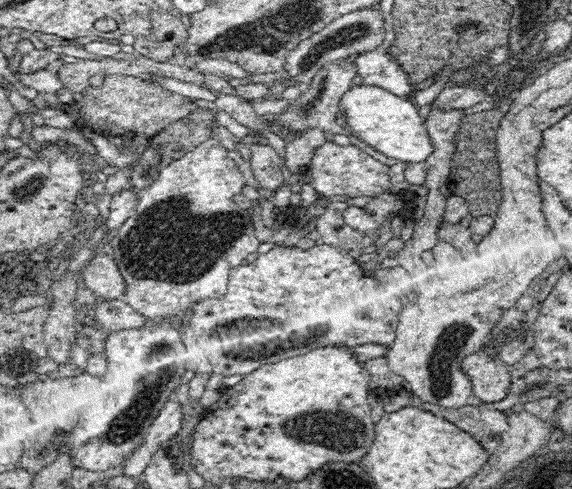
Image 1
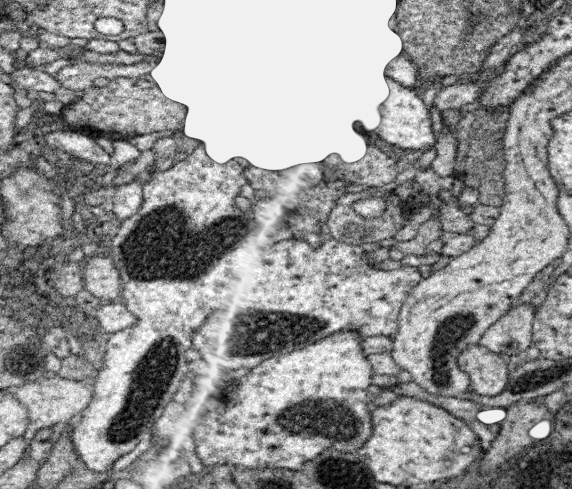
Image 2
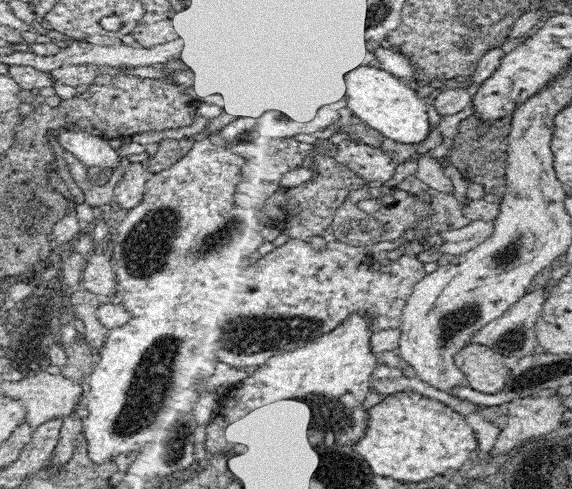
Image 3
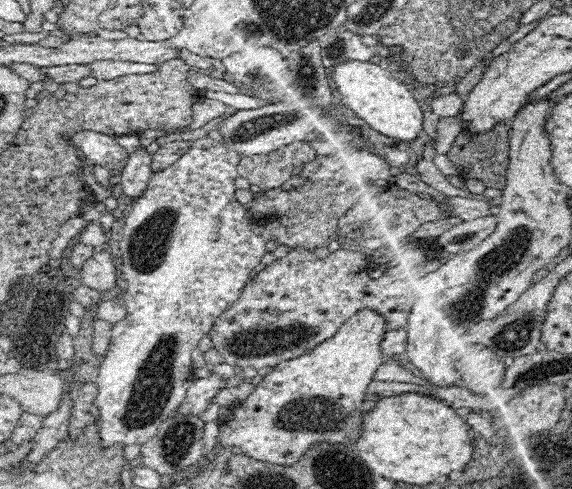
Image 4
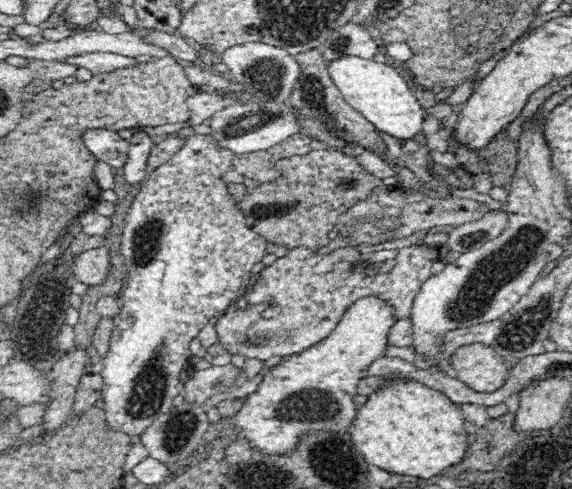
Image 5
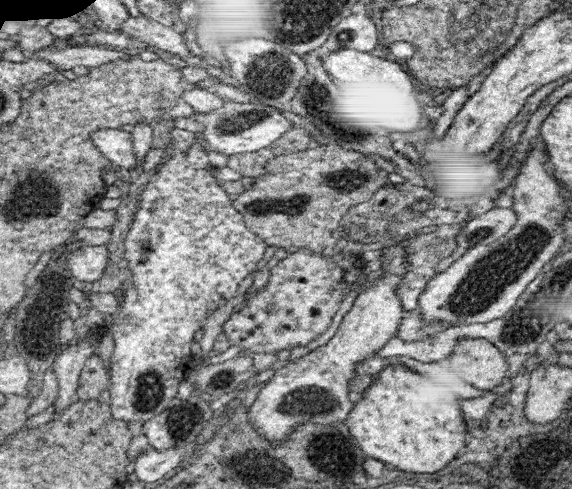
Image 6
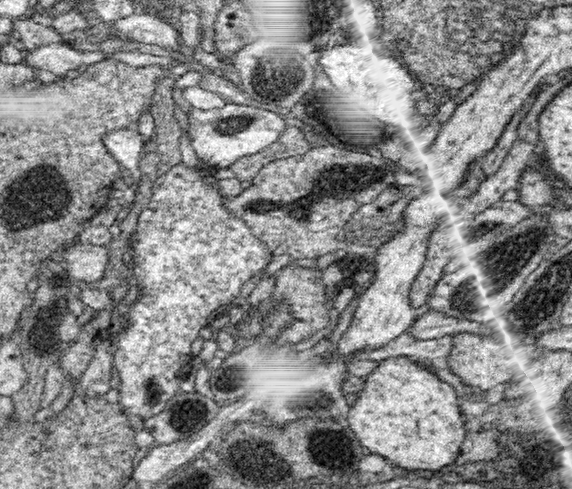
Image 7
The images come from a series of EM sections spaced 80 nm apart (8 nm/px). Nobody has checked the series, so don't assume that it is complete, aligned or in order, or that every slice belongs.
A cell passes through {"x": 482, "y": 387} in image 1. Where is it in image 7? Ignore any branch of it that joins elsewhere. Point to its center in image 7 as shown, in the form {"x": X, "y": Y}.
{"x": 478, "y": 361}

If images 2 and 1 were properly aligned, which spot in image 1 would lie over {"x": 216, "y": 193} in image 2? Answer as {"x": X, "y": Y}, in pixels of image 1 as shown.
{"x": 214, "y": 189}

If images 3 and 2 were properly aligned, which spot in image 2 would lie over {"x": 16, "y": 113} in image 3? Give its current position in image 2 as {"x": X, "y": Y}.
{"x": 15, "y": 113}

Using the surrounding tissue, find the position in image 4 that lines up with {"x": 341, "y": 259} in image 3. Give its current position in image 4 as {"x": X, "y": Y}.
{"x": 342, "y": 267}

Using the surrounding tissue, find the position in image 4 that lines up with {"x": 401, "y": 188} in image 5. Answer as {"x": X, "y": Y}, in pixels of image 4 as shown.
{"x": 399, "y": 185}

